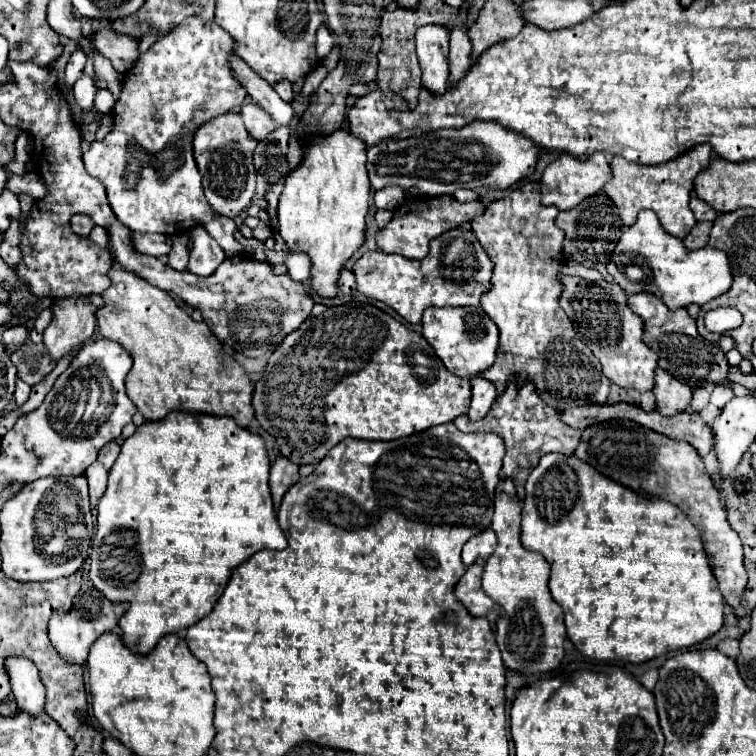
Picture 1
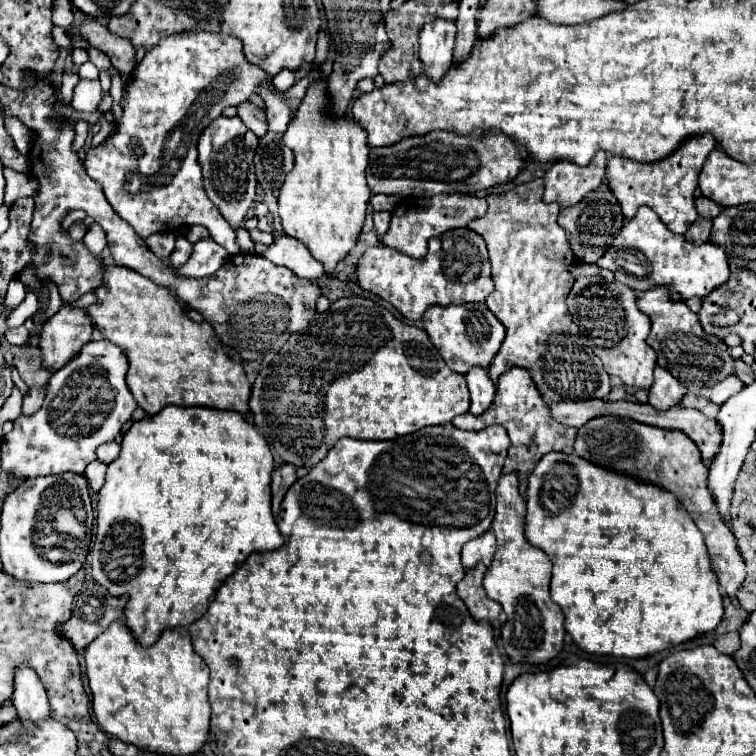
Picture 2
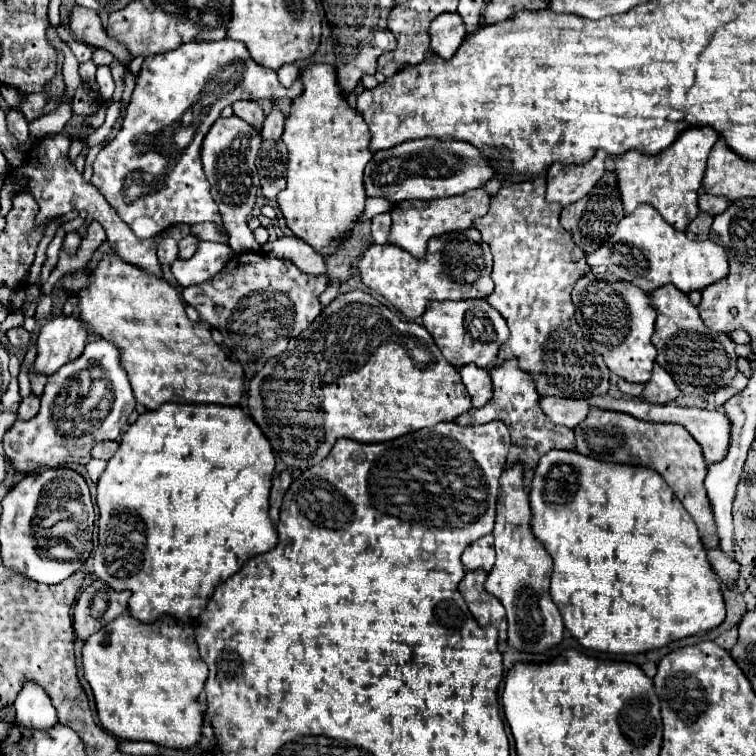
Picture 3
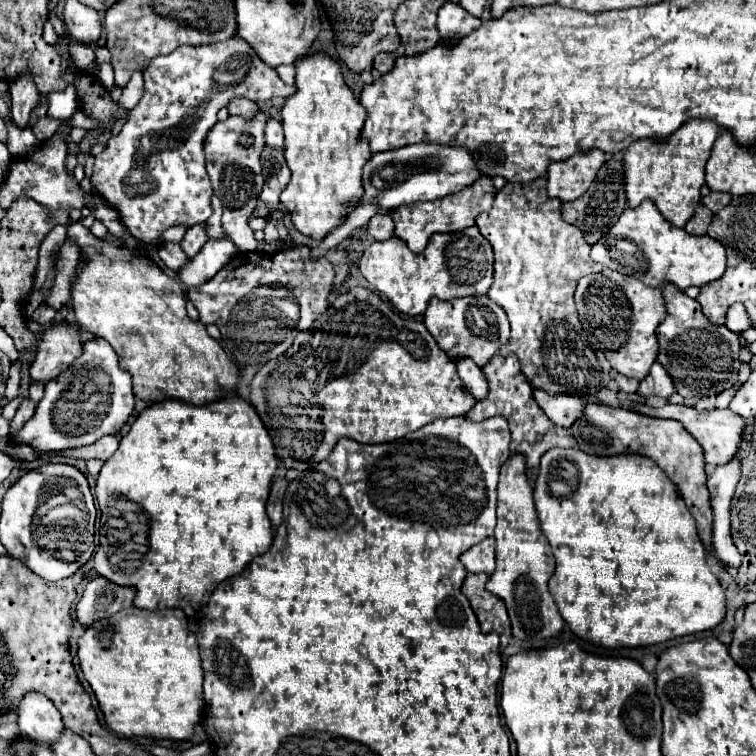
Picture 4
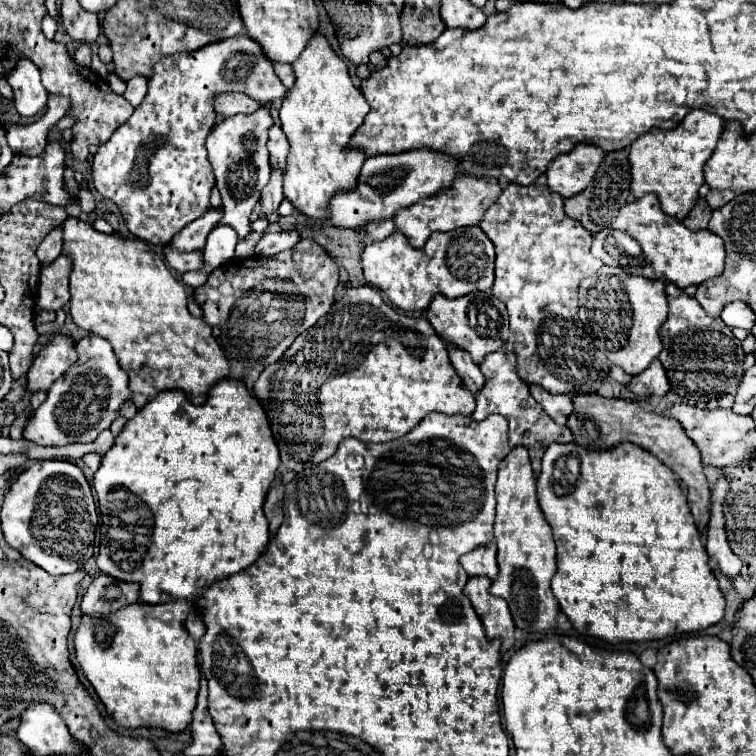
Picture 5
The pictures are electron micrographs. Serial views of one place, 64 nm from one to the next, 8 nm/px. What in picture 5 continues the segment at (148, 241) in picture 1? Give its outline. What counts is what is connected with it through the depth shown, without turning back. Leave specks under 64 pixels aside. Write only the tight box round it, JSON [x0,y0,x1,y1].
[164,246,202,274]

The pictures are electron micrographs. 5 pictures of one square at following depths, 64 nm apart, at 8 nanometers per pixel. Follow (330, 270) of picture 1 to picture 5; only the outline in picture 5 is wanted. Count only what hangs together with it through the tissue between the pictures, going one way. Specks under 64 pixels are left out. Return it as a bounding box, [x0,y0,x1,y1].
[280,36,370,230]

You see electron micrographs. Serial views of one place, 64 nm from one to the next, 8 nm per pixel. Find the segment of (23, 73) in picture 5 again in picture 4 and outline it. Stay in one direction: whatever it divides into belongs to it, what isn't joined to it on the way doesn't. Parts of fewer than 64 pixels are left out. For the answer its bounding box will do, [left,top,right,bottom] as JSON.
[10,76,40,130]

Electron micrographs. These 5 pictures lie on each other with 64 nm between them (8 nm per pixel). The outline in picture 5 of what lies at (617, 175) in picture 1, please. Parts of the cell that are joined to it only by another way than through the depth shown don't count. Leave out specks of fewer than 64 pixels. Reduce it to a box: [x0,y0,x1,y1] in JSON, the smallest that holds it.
[630,110,724,222]

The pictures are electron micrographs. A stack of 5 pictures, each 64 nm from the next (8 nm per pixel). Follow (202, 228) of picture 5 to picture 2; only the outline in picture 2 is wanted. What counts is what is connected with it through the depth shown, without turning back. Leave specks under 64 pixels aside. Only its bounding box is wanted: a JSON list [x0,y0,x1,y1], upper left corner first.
[170,236,192,268]

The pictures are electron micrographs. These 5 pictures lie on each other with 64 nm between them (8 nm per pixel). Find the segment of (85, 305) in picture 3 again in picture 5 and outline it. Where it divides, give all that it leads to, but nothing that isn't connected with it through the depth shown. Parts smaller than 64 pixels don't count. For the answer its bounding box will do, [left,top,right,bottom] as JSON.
[62,218,230,404]

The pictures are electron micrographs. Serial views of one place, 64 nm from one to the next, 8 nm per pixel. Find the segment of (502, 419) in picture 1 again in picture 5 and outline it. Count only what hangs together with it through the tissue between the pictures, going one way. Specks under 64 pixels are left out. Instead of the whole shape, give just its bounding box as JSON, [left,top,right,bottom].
[472,352,574,476]

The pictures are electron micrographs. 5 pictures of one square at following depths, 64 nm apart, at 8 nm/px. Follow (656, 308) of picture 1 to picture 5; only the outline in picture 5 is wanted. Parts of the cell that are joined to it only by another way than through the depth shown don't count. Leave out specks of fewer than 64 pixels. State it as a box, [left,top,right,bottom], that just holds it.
[658,284,744,402]

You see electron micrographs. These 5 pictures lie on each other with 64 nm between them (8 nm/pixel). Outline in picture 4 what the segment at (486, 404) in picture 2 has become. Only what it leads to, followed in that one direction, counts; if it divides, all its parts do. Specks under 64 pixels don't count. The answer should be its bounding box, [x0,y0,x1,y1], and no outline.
[456,360,488,400]

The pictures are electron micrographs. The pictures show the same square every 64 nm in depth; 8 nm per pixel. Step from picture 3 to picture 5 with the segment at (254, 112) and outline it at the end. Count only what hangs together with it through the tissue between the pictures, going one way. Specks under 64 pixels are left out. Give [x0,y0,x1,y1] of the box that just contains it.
[214,92,260,116]

